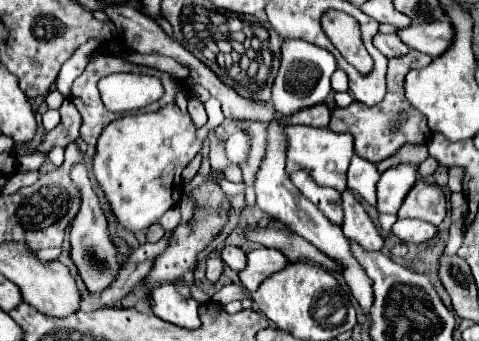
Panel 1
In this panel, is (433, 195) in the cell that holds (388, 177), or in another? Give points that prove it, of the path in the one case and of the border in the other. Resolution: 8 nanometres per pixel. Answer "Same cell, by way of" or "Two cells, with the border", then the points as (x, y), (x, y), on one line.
Two cells, with the border (398, 215), (398, 211), (400, 210), (400, 207), (403, 205), (403, 202), (405, 201), (407, 194), (409, 194), (411, 188), (413, 188), (417, 181)

